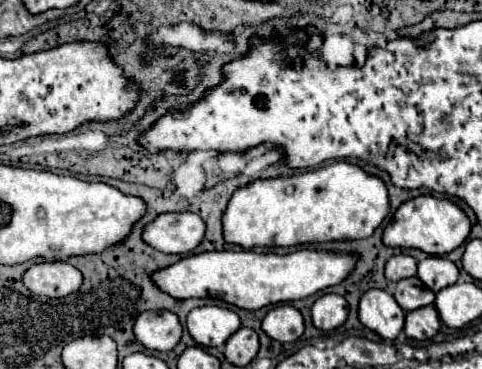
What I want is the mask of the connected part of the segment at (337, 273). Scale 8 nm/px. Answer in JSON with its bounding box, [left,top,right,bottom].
[156,251,356,309]

